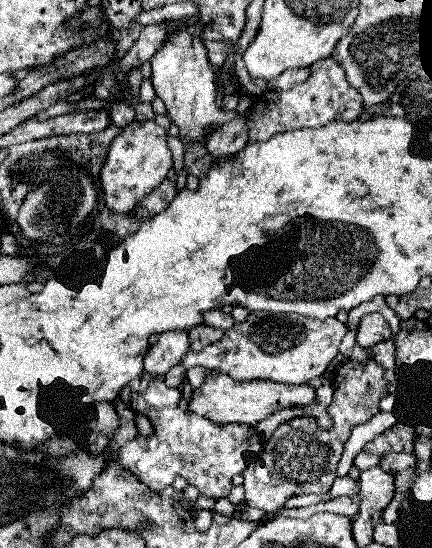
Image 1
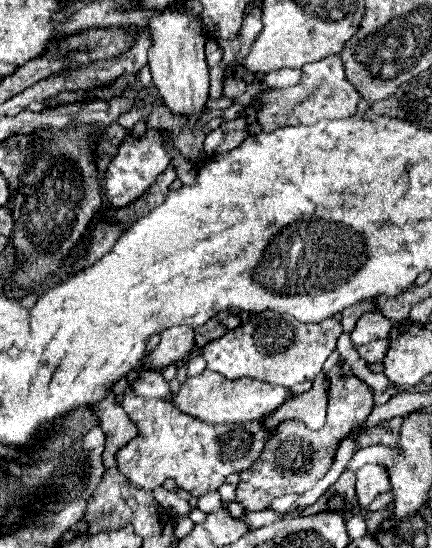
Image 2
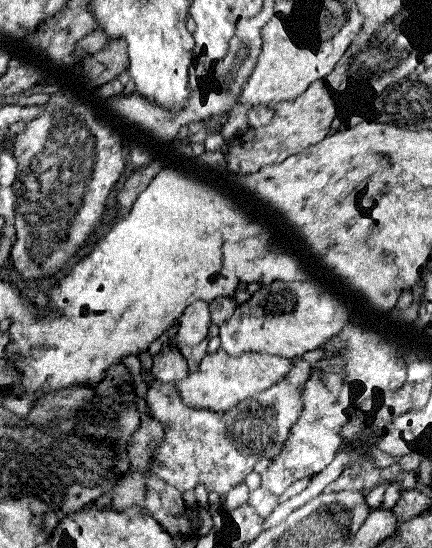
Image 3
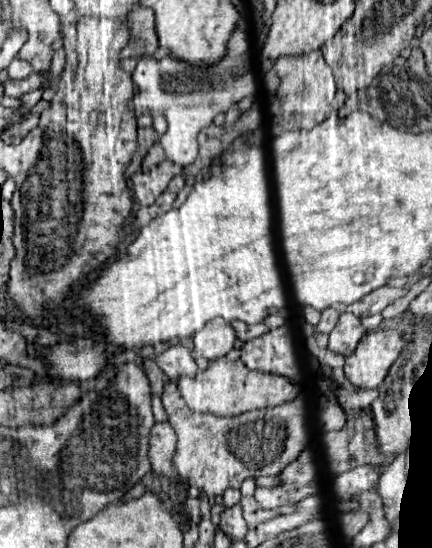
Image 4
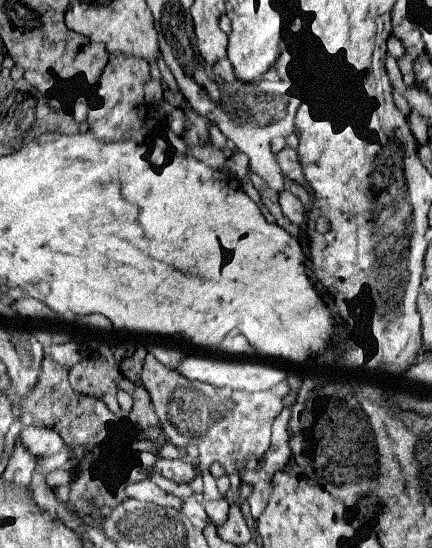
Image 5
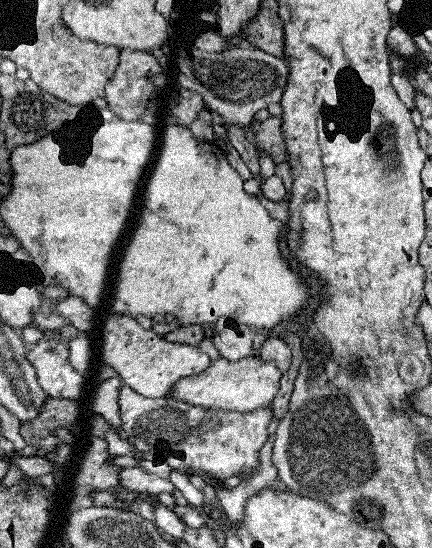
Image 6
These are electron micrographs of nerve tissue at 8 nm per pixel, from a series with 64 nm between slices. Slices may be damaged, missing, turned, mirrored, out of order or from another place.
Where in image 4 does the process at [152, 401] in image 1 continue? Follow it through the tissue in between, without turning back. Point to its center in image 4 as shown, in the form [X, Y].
[175, 362]

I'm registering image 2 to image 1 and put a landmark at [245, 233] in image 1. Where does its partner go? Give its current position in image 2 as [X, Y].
[247, 227]

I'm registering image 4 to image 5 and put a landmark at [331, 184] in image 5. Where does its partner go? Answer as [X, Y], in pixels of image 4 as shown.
[110, 161]

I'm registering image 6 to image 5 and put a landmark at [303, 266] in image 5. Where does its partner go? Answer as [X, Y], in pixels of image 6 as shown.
[291, 241]

